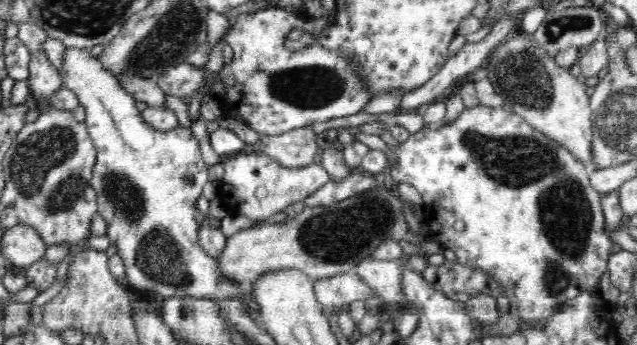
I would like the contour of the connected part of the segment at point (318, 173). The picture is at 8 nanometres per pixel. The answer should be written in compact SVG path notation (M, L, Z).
M262 151L251 155L235 154L224 166L224 178L217 185L217 198L227 213L245 215L257 225L281 218L286 207L303 201L314 191L331 181L331 176L321 164L312 163L306 167L286 168L275 163Z

